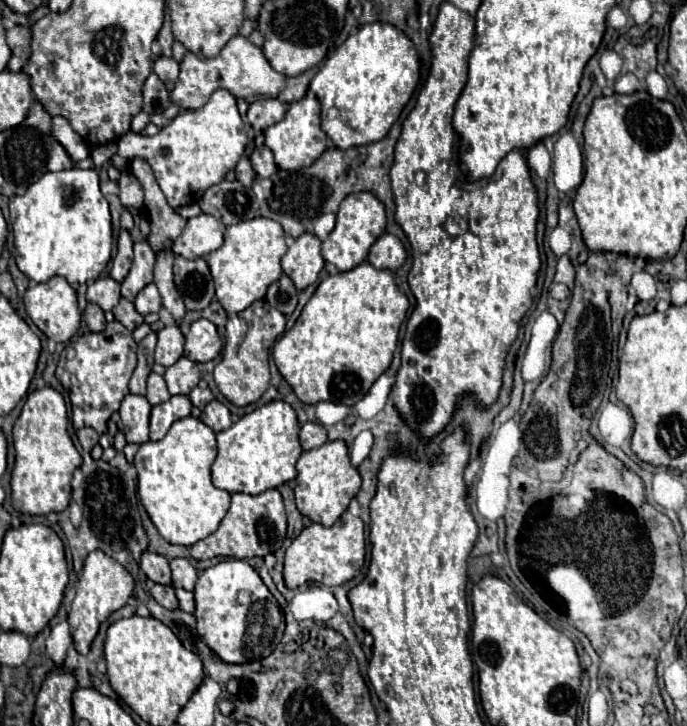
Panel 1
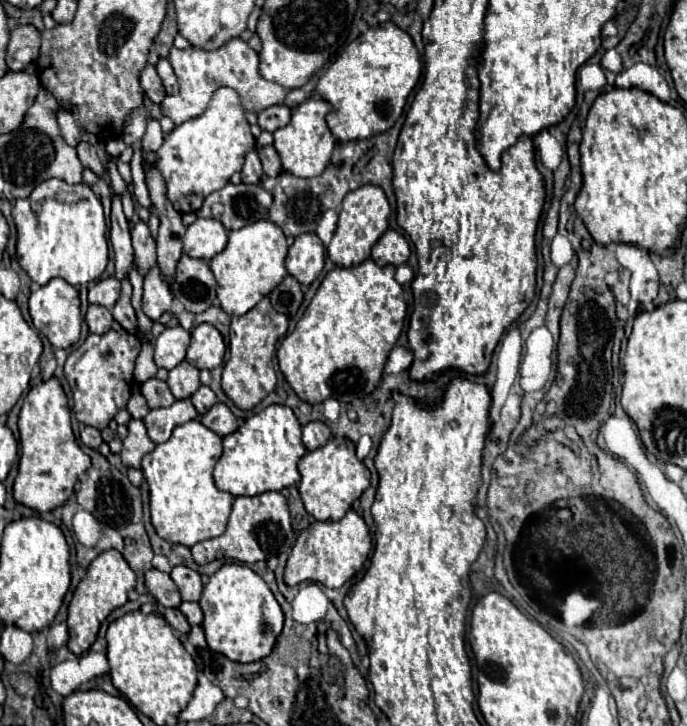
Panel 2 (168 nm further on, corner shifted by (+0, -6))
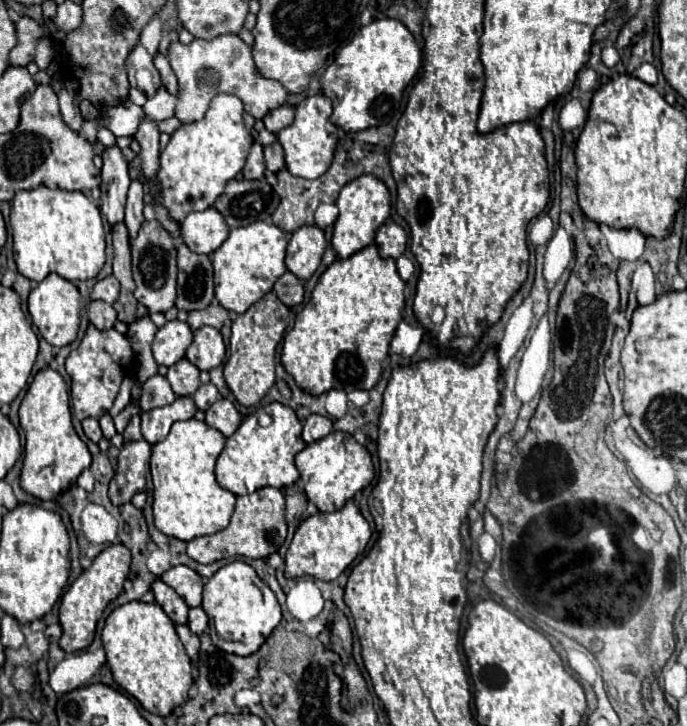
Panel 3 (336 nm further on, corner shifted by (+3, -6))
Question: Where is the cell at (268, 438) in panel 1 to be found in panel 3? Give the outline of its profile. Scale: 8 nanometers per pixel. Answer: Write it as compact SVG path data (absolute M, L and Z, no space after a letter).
M269 403L249 415L241 427L227 437L225 449L217 457L217 483L233 495L249 495L261 487L283 489L299 479L295 469L295 455L305 447L301 439L301 421L295 411L283 403Z

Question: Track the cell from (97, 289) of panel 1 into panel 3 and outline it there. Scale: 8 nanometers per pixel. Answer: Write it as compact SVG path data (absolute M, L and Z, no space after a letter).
M113 275L97 281L95 287L91 289L91 299L101 299L105 303L115 303L117 297L119 297L119 283Z

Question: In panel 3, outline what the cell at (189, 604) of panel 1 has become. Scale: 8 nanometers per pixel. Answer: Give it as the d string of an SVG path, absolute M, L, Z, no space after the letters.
M191 607L189 609L189 629L197 635L207 629L207 615L201 607Z

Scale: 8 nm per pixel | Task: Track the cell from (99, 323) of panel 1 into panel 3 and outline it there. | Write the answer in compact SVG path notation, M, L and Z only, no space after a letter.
M91 301L87 313L89 313L89 321L97 329L111 329L115 325L115 321L117 321L115 309L105 301Z

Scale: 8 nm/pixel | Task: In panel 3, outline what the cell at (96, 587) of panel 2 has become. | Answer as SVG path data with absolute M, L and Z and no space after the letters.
M117 543L107 549L103 549L91 563L89 569L85 569L67 589L67 593L61 599L59 605L59 623L63 627L63 637L59 641L61 649L65 653L77 653L91 645L97 621L101 619L105 607L123 591L123 583L129 575L129 563L131 553L125 545Z

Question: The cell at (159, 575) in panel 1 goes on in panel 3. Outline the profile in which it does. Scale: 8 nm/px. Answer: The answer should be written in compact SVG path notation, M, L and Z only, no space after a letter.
M155 579L151 585L151 591L155 595L155 601L163 607L163 611L173 619L173 623L187 623L187 611L189 607L185 601L161 579Z

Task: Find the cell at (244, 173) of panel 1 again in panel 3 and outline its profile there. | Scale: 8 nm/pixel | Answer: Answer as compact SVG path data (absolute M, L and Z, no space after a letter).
M255 143L251 147L251 153L247 157L247 163L243 167L243 177L245 179L261 179L265 173L265 161L263 161L263 147Z

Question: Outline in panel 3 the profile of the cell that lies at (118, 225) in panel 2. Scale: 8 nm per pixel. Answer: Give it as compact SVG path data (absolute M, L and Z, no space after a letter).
M115 145L103 151L103 167L101 167L101 213L107 223L113 227L123 221L123 209L129 189L129 173L127 161L121 155L121 149Z

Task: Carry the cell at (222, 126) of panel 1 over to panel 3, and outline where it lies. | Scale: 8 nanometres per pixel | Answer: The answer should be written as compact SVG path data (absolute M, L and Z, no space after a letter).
M229 93L215 95L201 121L181 125L161 151L159 169L161 203L169 209L171 217L183 223L191 211L209 209L223 193L227 181L243 169L251 145L253 137L243 125L243 103Z

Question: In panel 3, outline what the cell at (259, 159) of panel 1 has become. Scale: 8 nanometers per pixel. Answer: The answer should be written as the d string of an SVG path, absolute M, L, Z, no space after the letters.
M273 143L273 145L267 145L265 149L265 165L269 171L277 173L285 167L285 161L283 161L283 149L279 143Z

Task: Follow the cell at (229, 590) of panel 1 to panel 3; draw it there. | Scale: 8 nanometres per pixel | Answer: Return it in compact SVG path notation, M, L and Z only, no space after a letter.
M243 561L223 565L203 589L203 611L209 617L211 643L233 655L253 655L281 621L281 607L275 593Z

